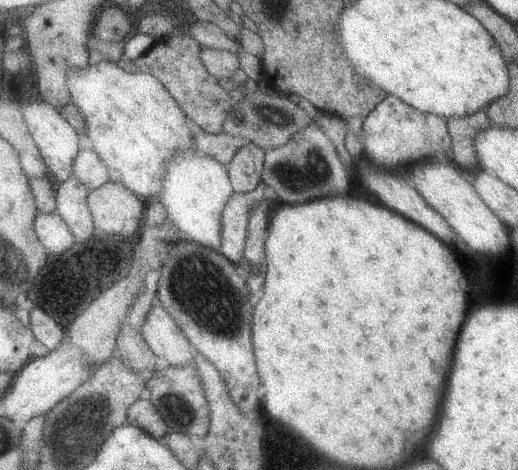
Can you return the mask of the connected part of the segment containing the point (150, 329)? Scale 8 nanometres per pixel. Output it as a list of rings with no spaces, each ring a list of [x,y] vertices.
[[[152,309],[146,325],[142,327],[144,339],[156,351],[156,355],[170,367],[190,367],[196,365],[194,349],[178,327],[178,323],[164,309]]]

